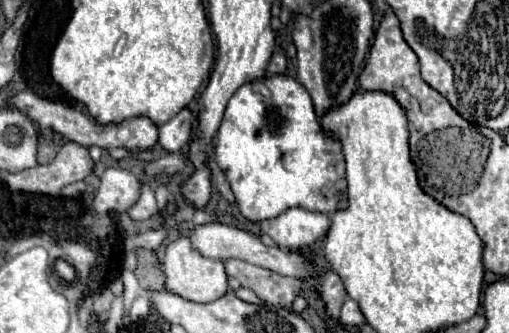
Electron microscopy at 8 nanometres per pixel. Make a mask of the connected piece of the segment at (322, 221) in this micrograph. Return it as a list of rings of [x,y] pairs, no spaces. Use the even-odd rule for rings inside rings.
[[[289,208],[273,220],[263,220],[259,226],[279,248],[301,250],[321,240],[321,236],[327,236],[329,216],[303,208]]]

